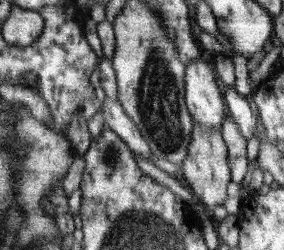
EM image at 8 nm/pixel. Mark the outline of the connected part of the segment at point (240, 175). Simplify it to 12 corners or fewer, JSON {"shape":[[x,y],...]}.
{"shape":[[227,113],[222,137],[231,180],[241,184],[250,160],[246,138]]}

